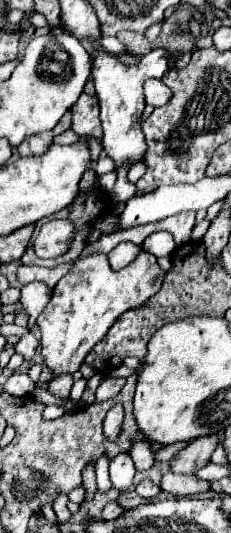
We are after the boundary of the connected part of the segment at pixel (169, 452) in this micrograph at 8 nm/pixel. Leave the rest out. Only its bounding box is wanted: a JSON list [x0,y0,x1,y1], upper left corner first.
[155,444,185,462]

